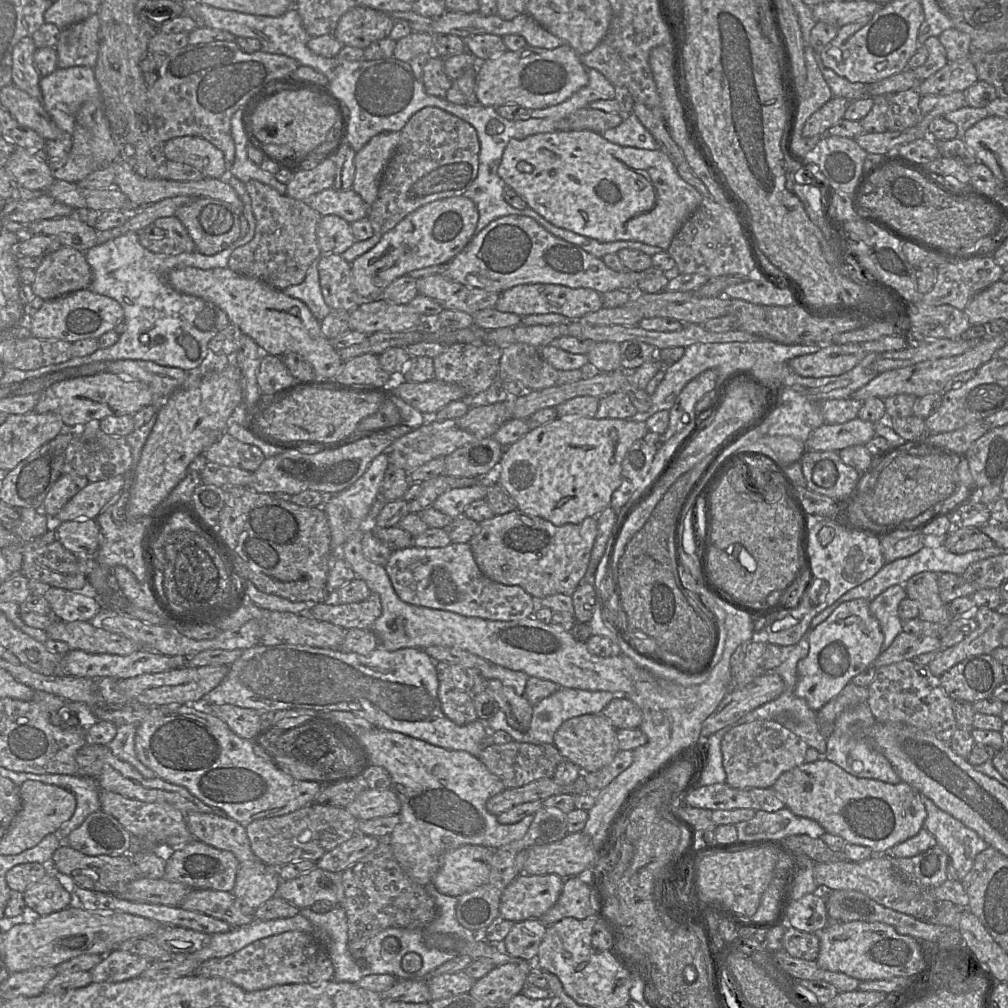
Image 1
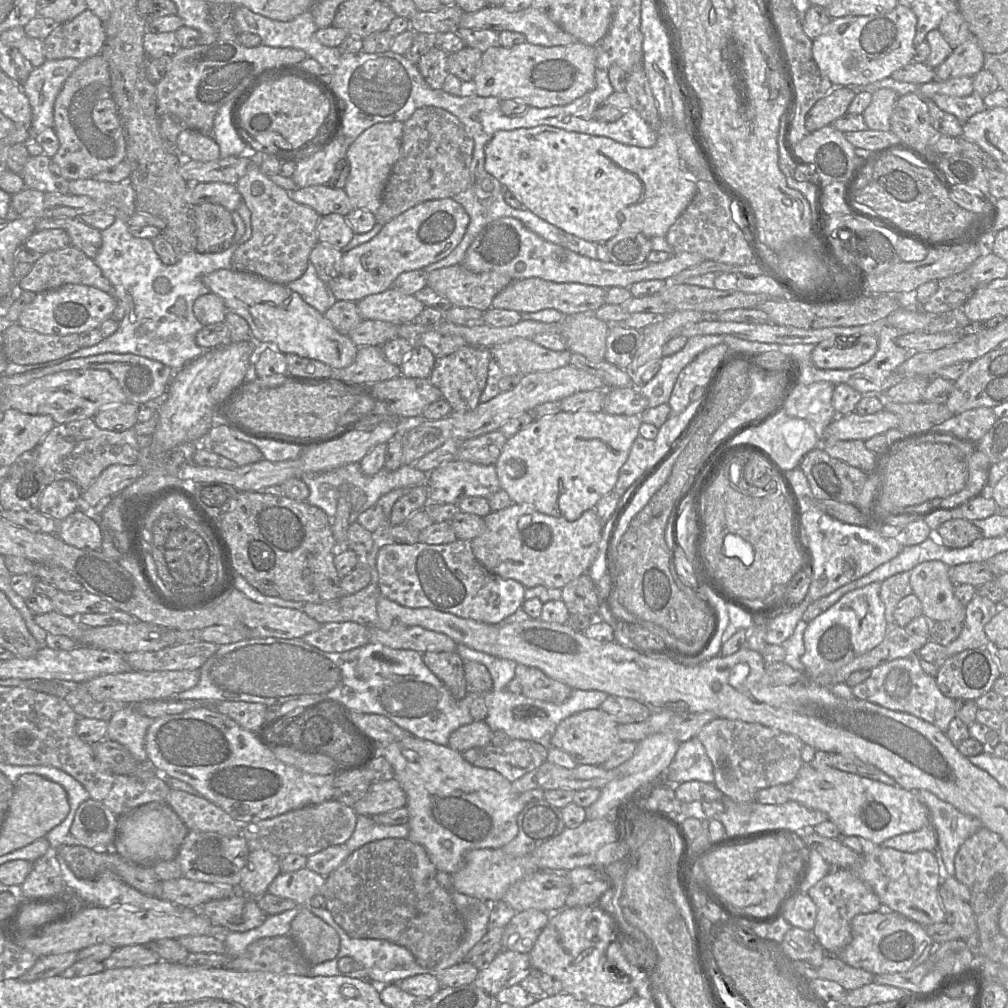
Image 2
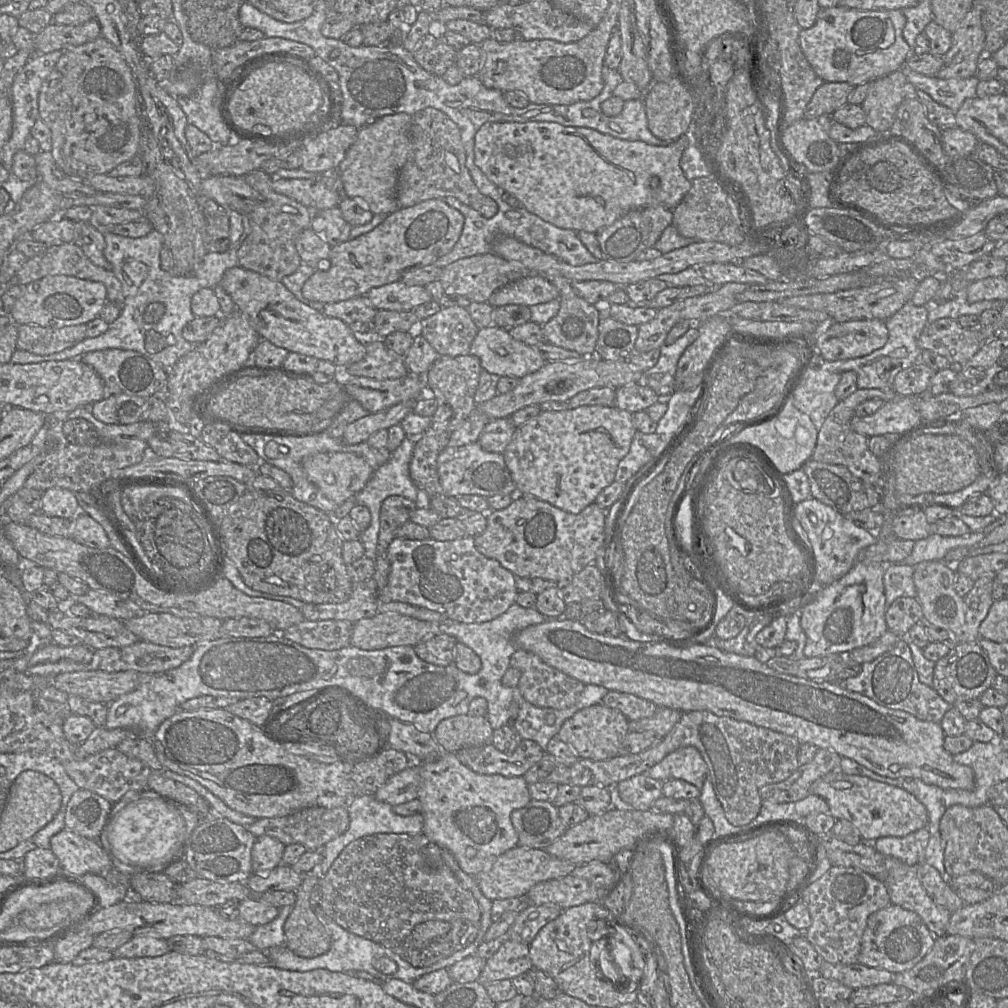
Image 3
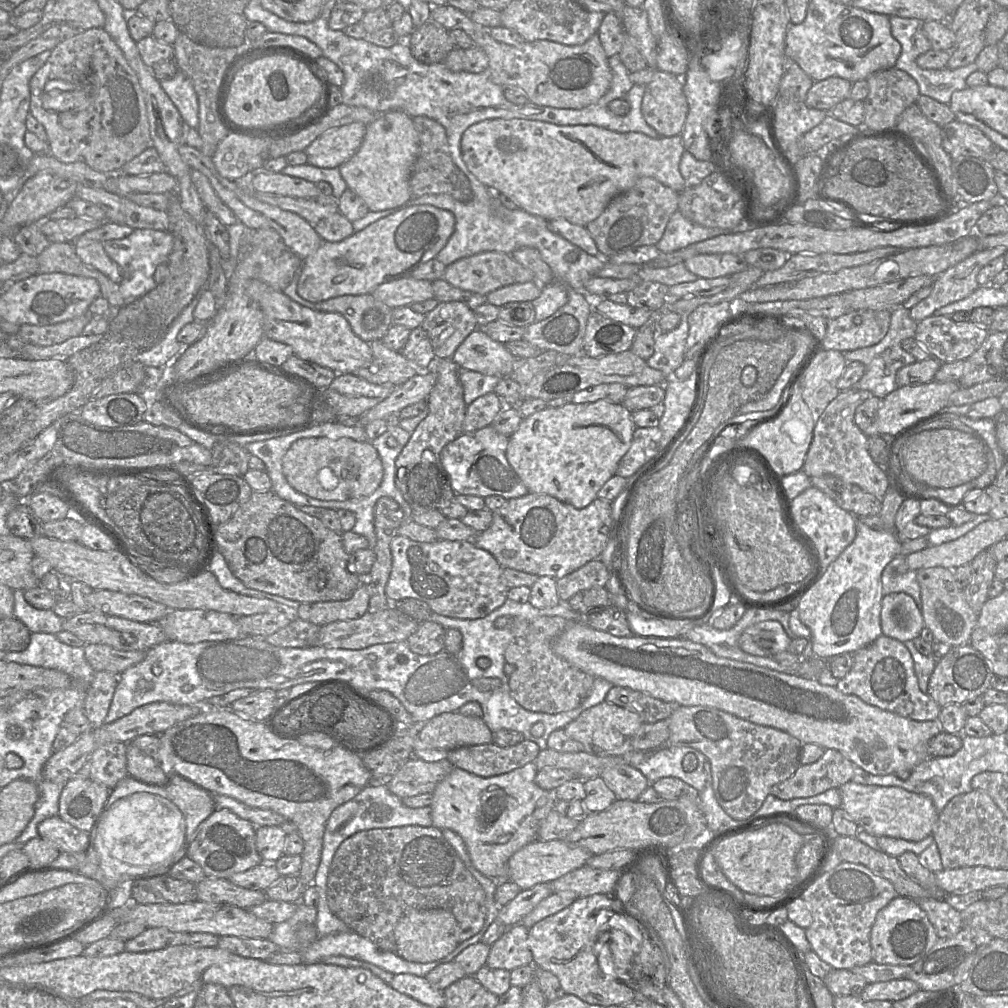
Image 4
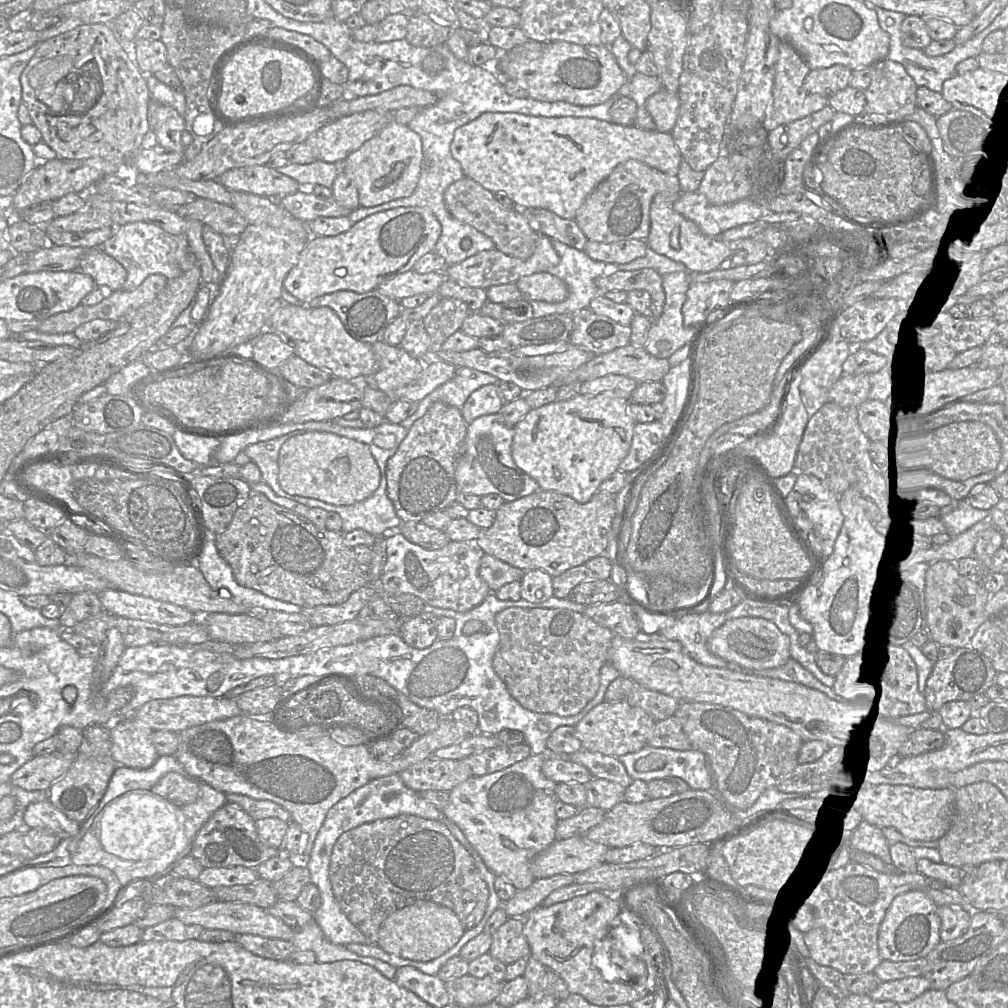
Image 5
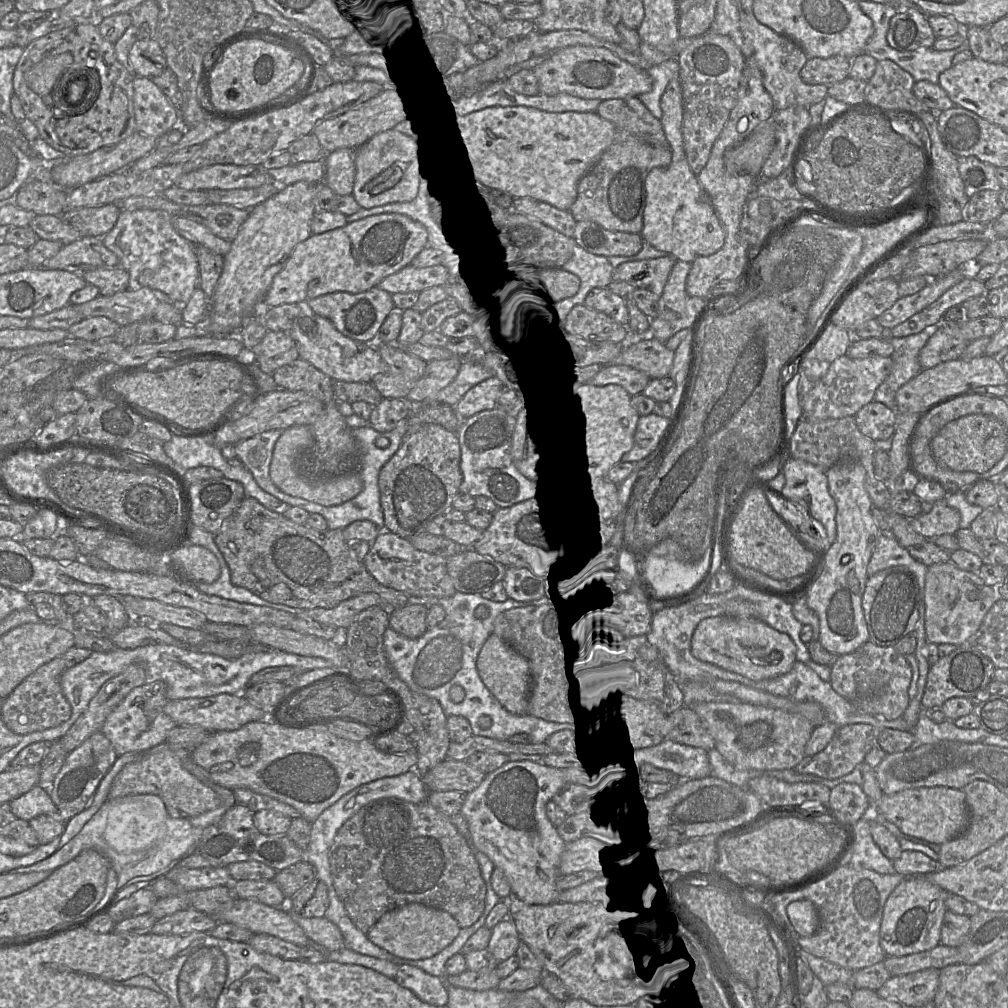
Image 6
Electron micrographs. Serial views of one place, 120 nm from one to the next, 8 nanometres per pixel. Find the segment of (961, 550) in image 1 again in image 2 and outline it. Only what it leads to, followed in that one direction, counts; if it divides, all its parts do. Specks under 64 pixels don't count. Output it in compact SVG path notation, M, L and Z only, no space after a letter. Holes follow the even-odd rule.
M954 518L942 523L936 533L939 541L949 548L964 548L983 537L981 531L964 518Z

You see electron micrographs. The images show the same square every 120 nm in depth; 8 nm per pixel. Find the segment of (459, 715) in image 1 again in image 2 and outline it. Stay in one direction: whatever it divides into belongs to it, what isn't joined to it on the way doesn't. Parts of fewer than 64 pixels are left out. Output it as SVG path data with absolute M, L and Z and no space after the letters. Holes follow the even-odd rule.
M426 652L422 654L426 666L449 689L452 696L463 699L469 692L465 679L464 661L454 652Z

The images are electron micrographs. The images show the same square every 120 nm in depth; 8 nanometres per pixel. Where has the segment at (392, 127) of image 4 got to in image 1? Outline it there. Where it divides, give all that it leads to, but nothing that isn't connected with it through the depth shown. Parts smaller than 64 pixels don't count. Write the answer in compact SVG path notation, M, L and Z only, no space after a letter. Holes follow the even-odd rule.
M384 131L372 137L355 154L355 178L351 189L369 206L377 198L383 172L399 141L400 132Z

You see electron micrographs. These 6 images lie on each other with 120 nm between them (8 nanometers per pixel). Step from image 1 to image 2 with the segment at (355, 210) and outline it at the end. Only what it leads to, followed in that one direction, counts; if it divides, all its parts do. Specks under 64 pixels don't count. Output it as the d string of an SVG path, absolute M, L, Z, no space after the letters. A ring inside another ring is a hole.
M313 185L287 191L295 202L314 209L320 216L337 213L349 214L355 207L344 189L331 188L325 185Z

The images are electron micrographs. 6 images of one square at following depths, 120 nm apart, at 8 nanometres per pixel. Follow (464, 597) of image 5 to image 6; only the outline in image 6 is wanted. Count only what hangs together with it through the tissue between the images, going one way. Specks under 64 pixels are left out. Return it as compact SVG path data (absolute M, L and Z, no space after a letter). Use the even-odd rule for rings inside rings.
M383 530L371 543L370 552L364 561L372 574L387 587L406 592L410 596L447 598L457 592L447 572L447 559L448 557L419 550L409 539Z

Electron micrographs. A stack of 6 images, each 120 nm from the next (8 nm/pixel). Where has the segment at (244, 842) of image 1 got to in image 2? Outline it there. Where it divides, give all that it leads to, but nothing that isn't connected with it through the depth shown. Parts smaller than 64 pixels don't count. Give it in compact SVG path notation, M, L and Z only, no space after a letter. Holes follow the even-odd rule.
M171 789L167 804L175 811L189 830L214 832L224 836L238 836L242 825L222 808L198 794Z

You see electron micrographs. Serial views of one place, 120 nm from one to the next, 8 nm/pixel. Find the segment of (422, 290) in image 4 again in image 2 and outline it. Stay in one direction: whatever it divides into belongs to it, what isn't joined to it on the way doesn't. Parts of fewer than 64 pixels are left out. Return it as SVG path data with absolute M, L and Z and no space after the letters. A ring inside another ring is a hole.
M392 287L357 302L357 310L362 320L380 320L396 325L414 322L424 308L424 304L414 295Z

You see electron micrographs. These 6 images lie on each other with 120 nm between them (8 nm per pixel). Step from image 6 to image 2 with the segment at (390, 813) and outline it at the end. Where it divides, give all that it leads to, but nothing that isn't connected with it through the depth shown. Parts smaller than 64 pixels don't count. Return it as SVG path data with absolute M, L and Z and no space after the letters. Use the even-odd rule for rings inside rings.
M385 838L369 842L360 848L352 851L350 855L328 876L322 887L322 895L326 900L326 909L331 913L335 922L344 929L344 931L352 938L371 938L383 939L399 946L407 948L415 958L418 965L424 968L435 966L442 958L453 952L461 943L466 933L465 921L456 907L451 893L443 888L437 881L437 869L431 862L425 848L407 838Z

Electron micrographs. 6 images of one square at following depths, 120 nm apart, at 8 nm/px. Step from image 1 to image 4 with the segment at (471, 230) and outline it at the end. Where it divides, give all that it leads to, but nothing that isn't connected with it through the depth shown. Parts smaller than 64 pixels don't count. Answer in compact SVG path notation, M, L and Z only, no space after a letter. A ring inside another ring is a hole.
M413 205L381 218L339 242L323 241L320 247L303 260L297 293L303 299L319 303L344 295L370 294L378 285L394 281L411 273L421 264L436 258L455 228L454 215L431 205Z

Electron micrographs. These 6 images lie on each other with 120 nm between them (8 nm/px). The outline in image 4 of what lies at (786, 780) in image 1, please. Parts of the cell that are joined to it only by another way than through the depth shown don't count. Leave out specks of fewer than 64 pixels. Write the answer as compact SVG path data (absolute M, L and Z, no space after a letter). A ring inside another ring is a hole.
M849 781L839 787L841 808L859 829L875 837L888 836L908 841L921 841L930 834L939 813L928 796L900 787L863 785Z

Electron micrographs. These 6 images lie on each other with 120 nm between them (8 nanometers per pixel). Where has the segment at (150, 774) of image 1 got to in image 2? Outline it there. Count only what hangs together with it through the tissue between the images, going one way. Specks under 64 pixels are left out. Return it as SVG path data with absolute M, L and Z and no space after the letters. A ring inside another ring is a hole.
M124 705L108 721L107 738L124 745L141 764L147 763L145 738L154 720L140 714L134 705Z

